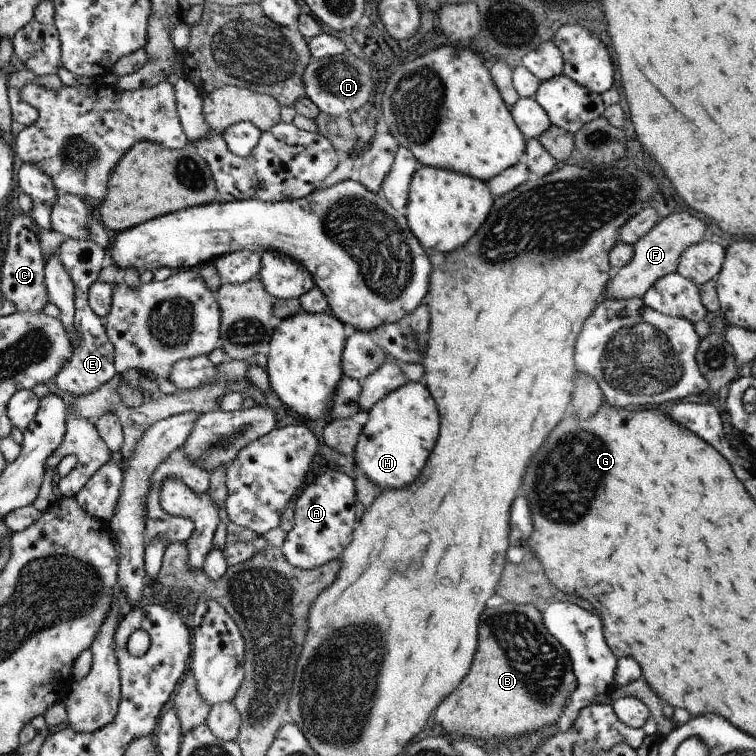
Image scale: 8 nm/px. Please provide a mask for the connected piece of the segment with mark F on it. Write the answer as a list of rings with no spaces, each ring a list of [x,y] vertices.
[[[674,212],[674,214],[662,217],[662,220],[656,223],[648,234],[633,244],[632,260],[626,266],[613,271],[605,298],[616,298],[616,300],[643,298],[650,286],[659,278],[677,271],[680,255],[686,248],[704,241],[709,235],[706,224],[688,212]]]

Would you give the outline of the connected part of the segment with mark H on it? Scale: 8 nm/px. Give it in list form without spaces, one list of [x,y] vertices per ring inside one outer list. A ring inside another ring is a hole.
[[[408,381],[373,404],[368,412],[368,421],[364,424],[358,437],[354,454],[356,462],[362,468],[363,474],[368,476],[368,480],[384,490],[388,490],[388,488],[398,490],[398,488],[410,486],[420,476],[420,472],[426,466],[426,460],[436,444],[440,414],[438,414],[434,398],[430,396],[426,386],[422,386],[422,384],[424,382]]]

